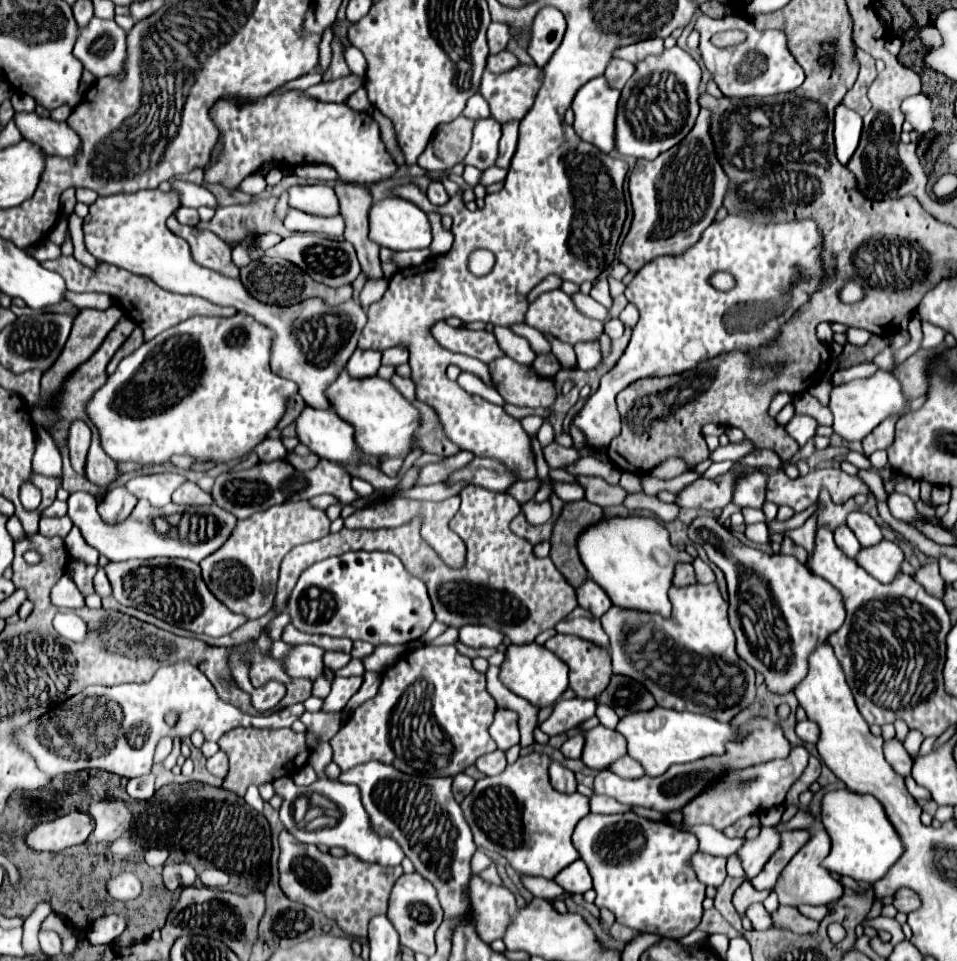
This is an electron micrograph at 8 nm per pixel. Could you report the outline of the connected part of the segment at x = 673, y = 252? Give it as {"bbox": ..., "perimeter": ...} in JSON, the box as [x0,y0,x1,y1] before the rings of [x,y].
{"bbox":[618,108,728,272],"perimeter":[[[702,108],[696,122],[698,124],[694,124],[676,148],[670,148],[652,162],[636,160],[628,180],[634,216],[618,256],[630,272],[638,272],[658,256],[678,256],[688,250],[700,240],[702,232],[712,224],[722,206],[724,192],[728,190],[728,176],[714,154],[714,144],[708,132],[710,112]]]}

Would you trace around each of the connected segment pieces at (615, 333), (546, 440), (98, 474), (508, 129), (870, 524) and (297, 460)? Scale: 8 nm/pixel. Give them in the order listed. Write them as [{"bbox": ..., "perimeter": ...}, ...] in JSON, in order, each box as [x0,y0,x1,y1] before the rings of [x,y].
[{"bbox":[604,318,624,338],"perimeter":[[[612,318],[606,322],[606,328],[604,332],[610,336],[610,338],[620,338],[624,334],[624,324],[620,322],[620,318]]]},{"bbox":[537,420,554,448],"perimeter":[[[545,420],[542,426],[540,427],[540,430],[537,434],[537,439],[541,445],[541,448],[544,448],[545,446],[553,442],[554,430],[547,420]]]},{"bbox":[86,419,120,486],"perimeter":[[[89,419],[88,425],[92,431],[92,440],[90,450],[88,450],[88,462],[86,462],[86,478],[94,484],[108,486],[120,474],[118,474],[116,462],[112,462],[112,460],[108,460],[108,456],[104,456],[104,450],[100,448],[100,438],[96,436],[96,427]]]},{"bbox":[496,122,518,168],"perimeter":[[[508,122],[502,126],[502,138],[500,138],[500,154],[496,160],[498,168],[508,168],[510,158],[514,156],[518,140],[518,122]]]},{"bbox":[846,510,882,546],"perimeter":[[[860,510],[850,512],[846,518],[846,526],[854,532],[854,536],[862,546],[872,546],[882,540],[880,526],[866,512],[860,512]]]},{"bbox":[286,454,318,472],"perimeter":[[[288,454],[288,458],[286,458],[296,470],[302,470],[302,472],[306,472],[306,470],[312,470],[312,468],[316,468],[316,464],[318,464],[318,456],[306,456],[306,458],[302,458],[302,456],[294,456],[294,454]]]}]

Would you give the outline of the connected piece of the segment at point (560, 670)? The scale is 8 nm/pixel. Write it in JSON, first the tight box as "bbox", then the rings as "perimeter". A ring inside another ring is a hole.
{"bbox":[498,642,568,708],"perimeter":[[[536,642],[522,646],[510,644],[506,648],[506,658],[500,664],[498,678],[510,692],[522,696],[524,700],[528,700],[538,708],[544,708],[544,706],[552,706],[568,688],[568,666],[564,666],[560,658],[556,658],[552,652],[548,652],[544,646]]]}

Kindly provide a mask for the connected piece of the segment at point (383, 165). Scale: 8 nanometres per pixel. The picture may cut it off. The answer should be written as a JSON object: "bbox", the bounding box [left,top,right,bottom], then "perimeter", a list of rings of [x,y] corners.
{"bbox":[204,90,398,190],"perimeter":[[[292,90],[282,96],[268,94],[242,108],[232,100],[220,100],[212,106],[210,116],[220,130],[224,152],[214,166],[204,170],[204,180],[218,182],[228,190],[236,190],[238,184],[258,172],[264,162],[276,162],[280,168],[328,164],[338,172],[340,180],[358,184],[392,178],[398,170],[380,138],[378,122],[368,112],[356,112],[346,104],[312,100],[306,98],[304,92]]]}

